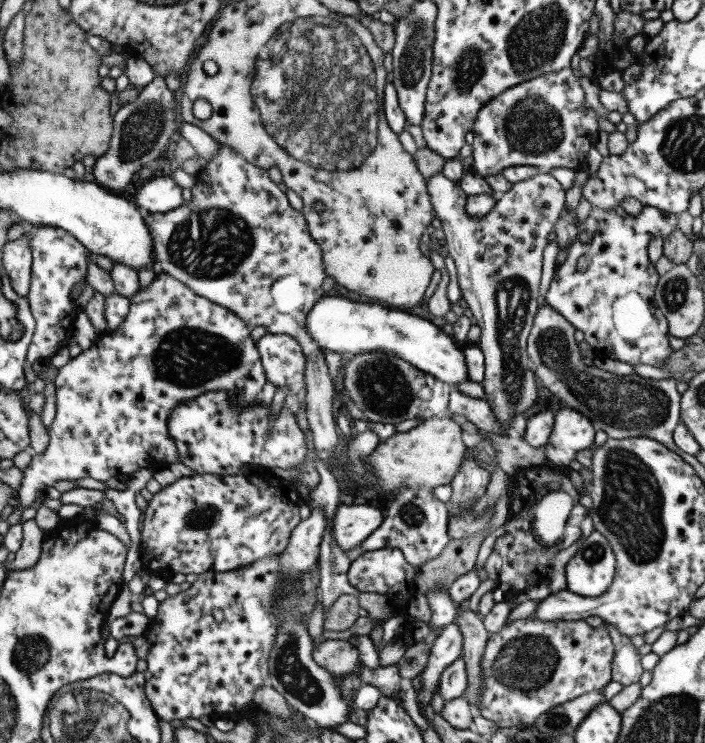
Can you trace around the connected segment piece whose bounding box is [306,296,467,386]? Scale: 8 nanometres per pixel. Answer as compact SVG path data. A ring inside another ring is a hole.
M325 296L308 312L306 328L314 342L322 349L328 348L341 354L382 351L404 360L442 382L457 386L460 382L467 381L464 345L455 342L449 329L442 329L407 309Z

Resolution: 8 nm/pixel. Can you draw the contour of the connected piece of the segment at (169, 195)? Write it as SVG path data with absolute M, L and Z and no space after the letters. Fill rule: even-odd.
M169 171L148 178L136 192L136 204L145 212L165 213L184 203L182 187L169 176Z

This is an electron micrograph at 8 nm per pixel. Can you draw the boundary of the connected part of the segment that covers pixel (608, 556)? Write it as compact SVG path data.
M594 529L565 567L567 588L574 594L596 598L610 588L616 555L610 541Z

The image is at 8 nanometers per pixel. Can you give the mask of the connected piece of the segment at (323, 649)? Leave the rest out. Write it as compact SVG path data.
M326 639L312 650L312 659L334 676L350 674L357 666L358 649L348 640Z

